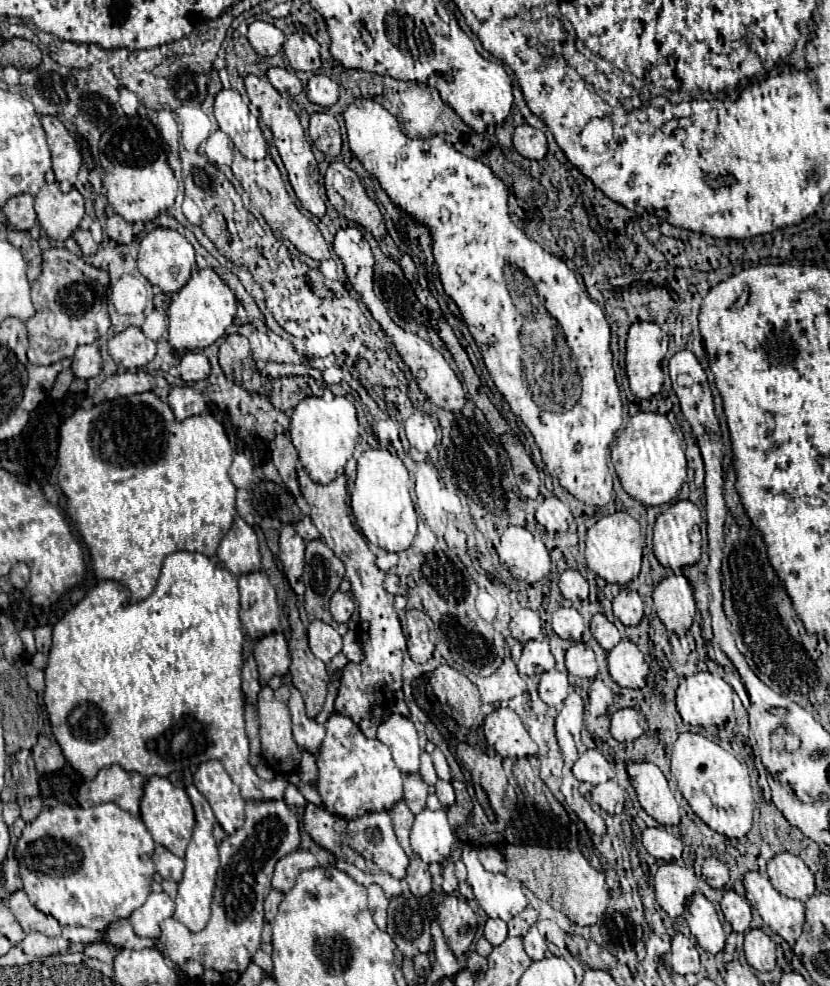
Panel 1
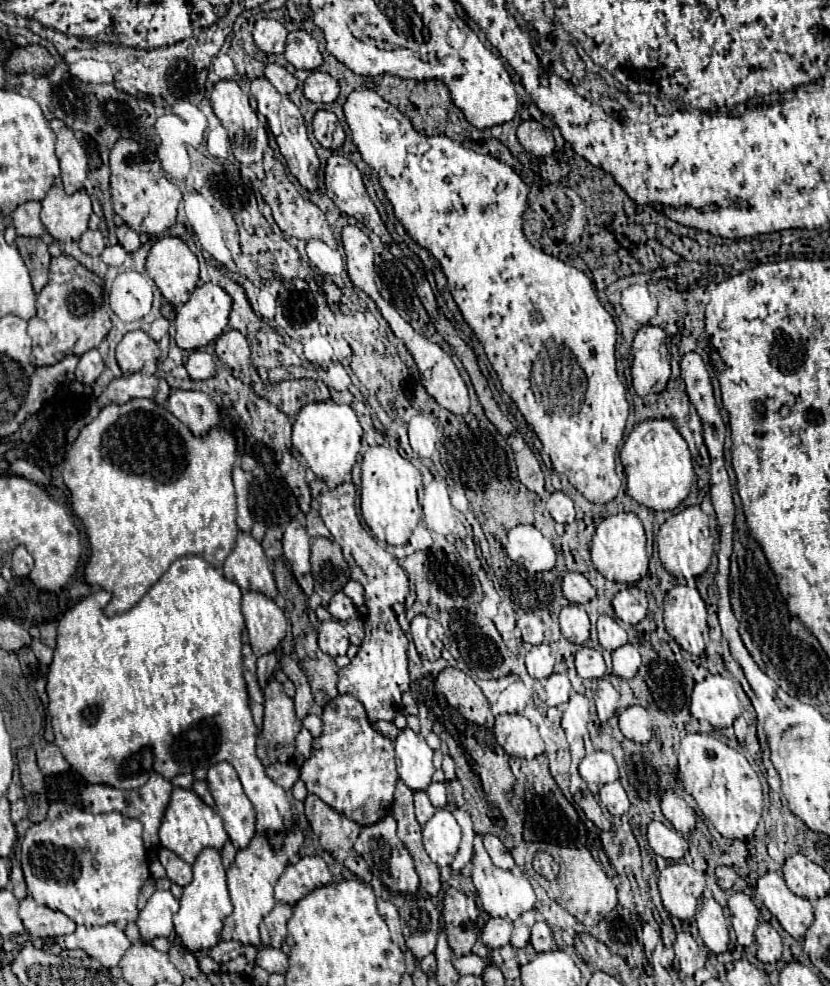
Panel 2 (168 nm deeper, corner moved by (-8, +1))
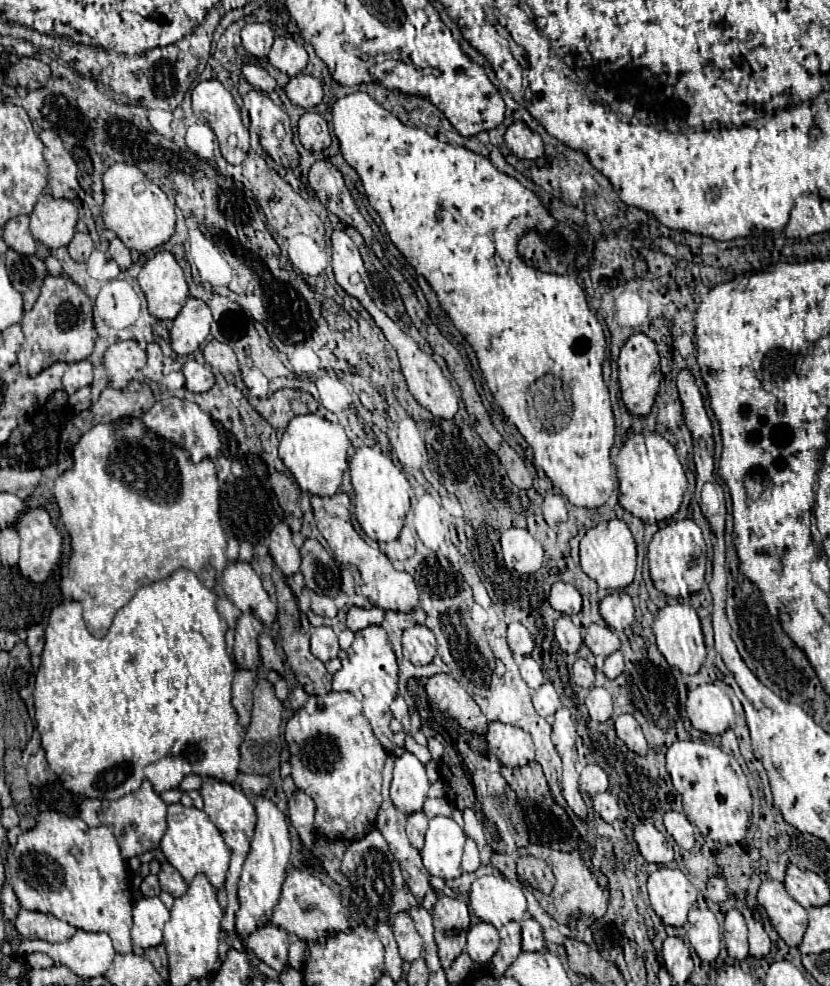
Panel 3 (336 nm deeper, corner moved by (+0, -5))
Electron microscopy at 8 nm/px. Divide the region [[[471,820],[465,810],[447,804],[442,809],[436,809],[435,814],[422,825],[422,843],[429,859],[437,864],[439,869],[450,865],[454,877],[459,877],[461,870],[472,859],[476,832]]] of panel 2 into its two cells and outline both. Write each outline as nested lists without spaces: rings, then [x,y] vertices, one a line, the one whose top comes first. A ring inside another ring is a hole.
[[[447,804],[444,809],[452,812],[453,817],[457,820],[457,823],[459,823],[462,830],[460,848],[458,848],[455,859],[450,864],[453,876],[459,877],[461,870],[467,865],[467,863],[470,863],[472,859],[476,832],[474,832],[473,829],[472,819],[465,810],[459,809],[459,807],[450,804]]]
[[[436,809],[422,825],[422,843],[429,859],[438,868],[449,866],[460,848],[462,830],[450,810]]]

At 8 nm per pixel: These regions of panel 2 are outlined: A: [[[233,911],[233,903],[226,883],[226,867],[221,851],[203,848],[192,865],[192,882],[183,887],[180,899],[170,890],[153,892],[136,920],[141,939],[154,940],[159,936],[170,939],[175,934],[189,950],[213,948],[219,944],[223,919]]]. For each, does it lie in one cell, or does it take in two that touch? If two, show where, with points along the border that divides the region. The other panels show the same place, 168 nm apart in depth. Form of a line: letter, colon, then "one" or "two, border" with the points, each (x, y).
A: two, border (180, 899), (178, 909), (172, 915), (174, 933)

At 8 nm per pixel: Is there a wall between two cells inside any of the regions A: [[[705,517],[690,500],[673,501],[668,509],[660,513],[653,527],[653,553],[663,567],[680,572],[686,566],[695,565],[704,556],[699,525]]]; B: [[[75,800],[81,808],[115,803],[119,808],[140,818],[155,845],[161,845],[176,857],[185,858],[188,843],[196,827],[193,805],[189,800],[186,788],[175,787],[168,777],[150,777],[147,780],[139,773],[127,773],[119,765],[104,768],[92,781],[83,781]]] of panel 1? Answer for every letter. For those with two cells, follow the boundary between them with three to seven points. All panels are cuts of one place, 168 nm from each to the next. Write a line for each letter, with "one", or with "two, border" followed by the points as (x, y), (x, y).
A: one
B: two, border (148, 780), (143, 787), (140, 800), (140, 817)

